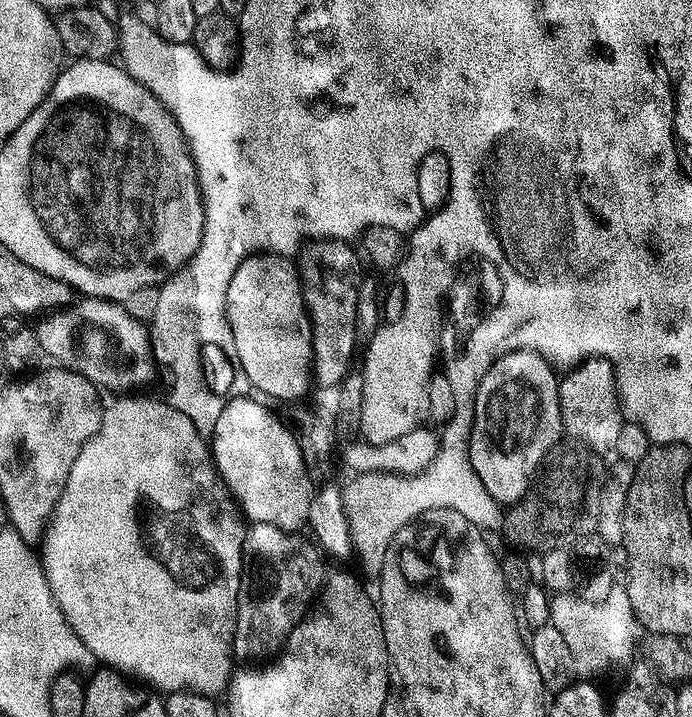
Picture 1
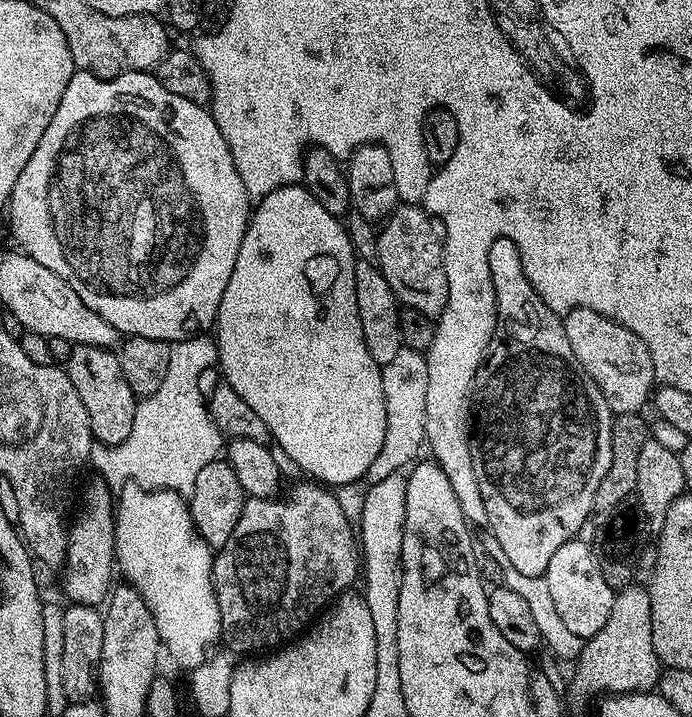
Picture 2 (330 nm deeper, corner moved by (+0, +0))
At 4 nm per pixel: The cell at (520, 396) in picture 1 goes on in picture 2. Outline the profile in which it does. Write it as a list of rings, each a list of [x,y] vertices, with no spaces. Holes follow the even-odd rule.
[[[498,238],[490,246],[488,251],[488,265],[490,266],[490,278],[492,279],[492,295],[496,297],[496,326],[492,330],[492,340],[488,343],[488,350],[482,357],[480,369],[472,379],[472,416],[474,427],[470,432],[470,456],[476,458],[477,476],[480,477],[480,485],[483,488],[482,502],[486,506],[487,527],[490,534],[502,546],[504,559],[518,574],[530,574],[531,576],[543,576],[546,566],[550,566],[550,558],[558,551],[566,541],[573,539],[580,527],[589,523],[592,512],[594,494],[598,490],[598,482],[606,478],[606,470],[610,470],[612,461],[612,421],[614,413],[610,406],[606,406],[606,398],[602,398],[602,390],[586,374],[586,370],[574,358],[574,350],[570,346],[570,338],[566,338],[566,330],[561,313],[550,310],[546,302],[536,291],[534,286],[526,278],[526,270],[522,266],[522,254],[518,246],[510,238]]]

